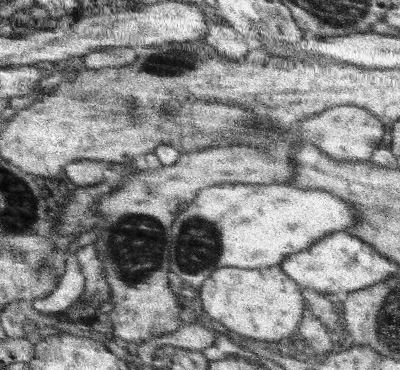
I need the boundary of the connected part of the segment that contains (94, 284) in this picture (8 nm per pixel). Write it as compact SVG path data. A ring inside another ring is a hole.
M94 243L81 247L75 256L86 277L86 290L66 313L73 322L82 322L82 319L98 316L101 305L111 297L112 287L106 280L106 271Z

